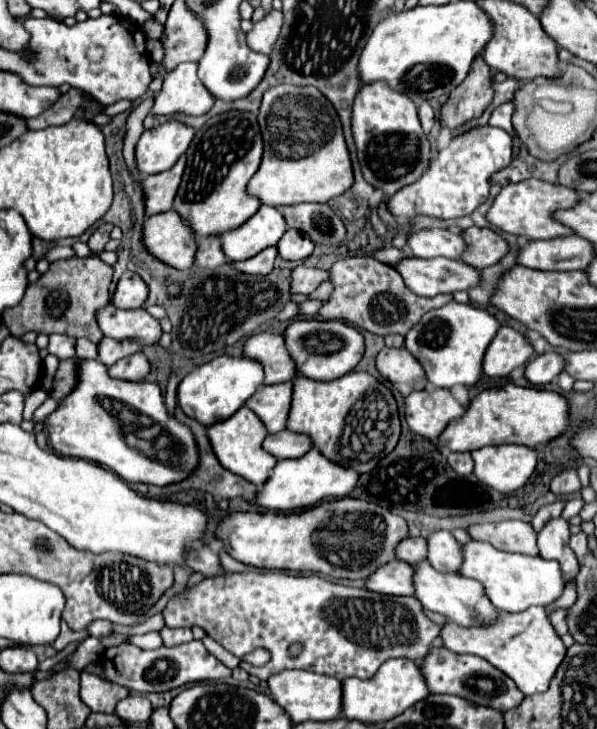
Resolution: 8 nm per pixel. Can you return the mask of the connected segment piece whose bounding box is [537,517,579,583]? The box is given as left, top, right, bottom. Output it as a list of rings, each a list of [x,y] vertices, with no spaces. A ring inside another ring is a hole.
[[[553,519],[545,529],[537,535],[539,555],[543,559],[553,559],[561,565],[563,581],[569,583],[579,573],[579,563],[575,553],[569,547],[569,523],[565,519]]]

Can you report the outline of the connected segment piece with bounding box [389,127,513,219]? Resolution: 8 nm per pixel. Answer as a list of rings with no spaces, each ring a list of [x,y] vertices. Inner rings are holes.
[[[475,127],[467,131],[465,135],[455,137],[449,147],[439,151],[437,161],[427,169],[427,173],[415,181],[413,185],[407,185],[405,189],[399,189],[391,201],[389,211],[399,219],[411,219],[413,215],[429,215],[435,219],[455,219],[469,215],[481,201],[489,195],[489,177],[497,171],[509,165],[513,155],[513,137],[505,129],[499,127]]]

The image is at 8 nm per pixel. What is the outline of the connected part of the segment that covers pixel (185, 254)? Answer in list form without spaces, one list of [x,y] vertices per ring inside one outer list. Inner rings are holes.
[[[173,209],[147,217],[143,225],[143,241],[147,249],[167,265],[189,269],[195,263],[197,237],[185,217]]]

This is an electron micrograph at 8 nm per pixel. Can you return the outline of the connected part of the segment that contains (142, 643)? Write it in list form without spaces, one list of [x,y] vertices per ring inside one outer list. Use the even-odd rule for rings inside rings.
[[[145,633],[145,635],[133,635],[131,643],[141,649],[157,649],[161,647],[161,635],[159,633]]]

